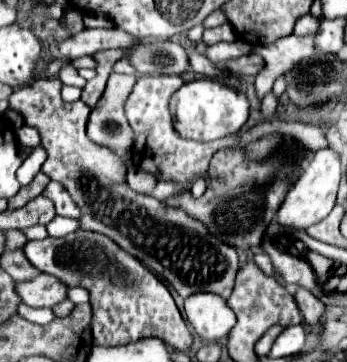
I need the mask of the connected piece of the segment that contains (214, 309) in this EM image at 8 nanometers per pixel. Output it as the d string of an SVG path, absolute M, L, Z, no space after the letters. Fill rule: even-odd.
M198 292L184 300L184 310L192 330L204 342L214 342L230 332L236 324L236 314L226 300L212 292Z

